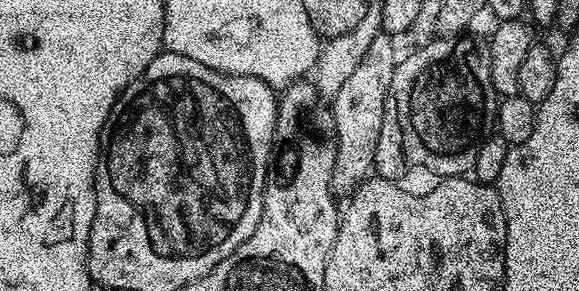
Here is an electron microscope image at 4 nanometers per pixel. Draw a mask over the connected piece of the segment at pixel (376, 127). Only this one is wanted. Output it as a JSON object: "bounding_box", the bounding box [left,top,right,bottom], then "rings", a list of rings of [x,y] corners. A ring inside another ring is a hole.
{"bounding_box":[331,32,398,195],"rings":[[[381,32],[374,40],[374,44],[366,48],[366,56],[362,64],[354,68],[346,84],[342,84],[342,88],[338,88],[336,97],[331,99],[332,126],[336,129],[336,138],[334,137],[336,163],[332,173],[332,188],[337,195],[355,194],[357,186],[373,173],[378,136],[382,132],[382,116],[390,92],[390,80],[394,80],[398,61],[396,46],[392,42],[395,41]]]}

